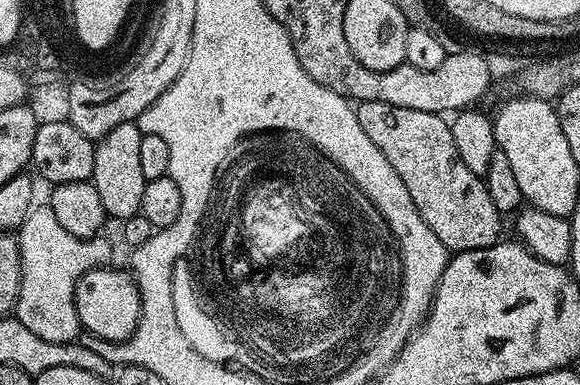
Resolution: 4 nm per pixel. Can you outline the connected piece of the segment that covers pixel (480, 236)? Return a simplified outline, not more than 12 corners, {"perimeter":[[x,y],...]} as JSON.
{"perimeter":[[361,101],[361,131],[448,251],[500,240],[446,116]]}

